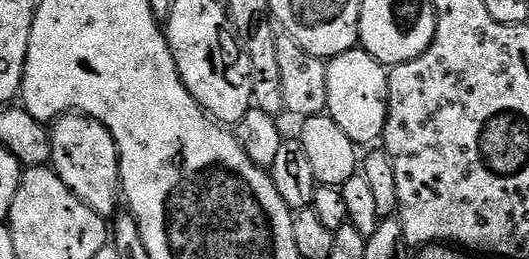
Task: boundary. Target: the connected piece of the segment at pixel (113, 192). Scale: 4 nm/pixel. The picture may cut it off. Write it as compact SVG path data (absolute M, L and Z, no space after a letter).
M66 113L53 122L48 129L50 135L50 165L57 177L96 215L107 219L119 212L122 176L118 166L116 139L96 119L82 113Z

